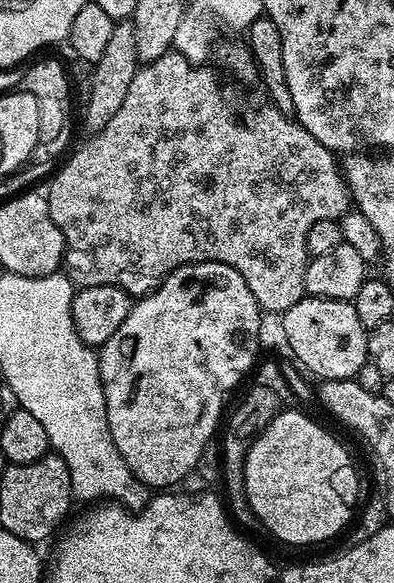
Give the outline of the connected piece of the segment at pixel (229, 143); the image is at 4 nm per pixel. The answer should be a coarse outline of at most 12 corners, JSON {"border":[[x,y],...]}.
{"border":[[204,63],[141,64],[47,182],[64,261],[194,261],[265,314],[349,212],[337,154]]}

